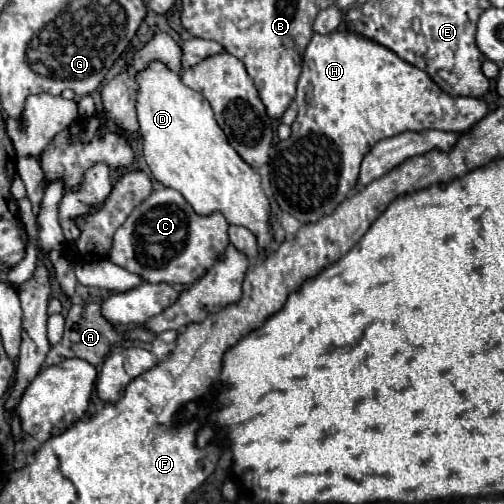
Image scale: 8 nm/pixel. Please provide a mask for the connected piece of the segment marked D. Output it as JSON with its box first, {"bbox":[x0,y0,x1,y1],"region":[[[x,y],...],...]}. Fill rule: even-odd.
{"bbox":[136,62,274,250],"region":[[[152,62],[146,70],[138,74],[140,92],[136,98],[136,110],[138,110],[138,122],[140,122],[140,136],[144,144],[144,158],[152,170],[152,176],[180,194],[184,194],[184,200],[196,210],[196,214],[214,214],[222,212],[224,218],[234,226],[244,226],[252,230],[252,234],[258,240],[258,246],[262,250],[268,250],[274,242],[274,232],[270,224],[270,202],[262,190],[260,174],[248,166],[240,154],[228,144],[224,132],[216,124],[216,118],[212,114],[212,108],[208,100],[182,84],[180,76],[168,70],[162,62]]]}

